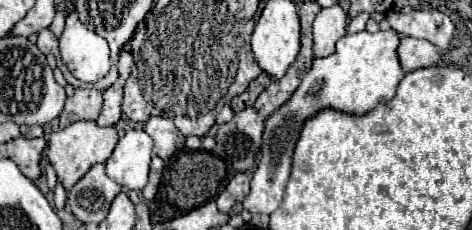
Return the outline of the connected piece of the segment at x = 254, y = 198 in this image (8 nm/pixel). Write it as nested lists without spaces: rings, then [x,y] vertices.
[[[393,29],[379,33],[359,31],[341,37],[329,57],[313,59],[311,69],[305,73],[293,97],[289,97],[285,105],[281,105],[265,119],[261,159],[253,169],[251,193],[243,199],[245,209],[249,209],[251,213],[273,213],[279,207],[291,173],[293,149],[299,141],[301,127],[309,117],[315,117],[321,109],[337,109],[341,113],[365,115],[373,111],[379,103],[395,97],[397,85],[405,75],[397,59],[397,45],[399,35]]]

